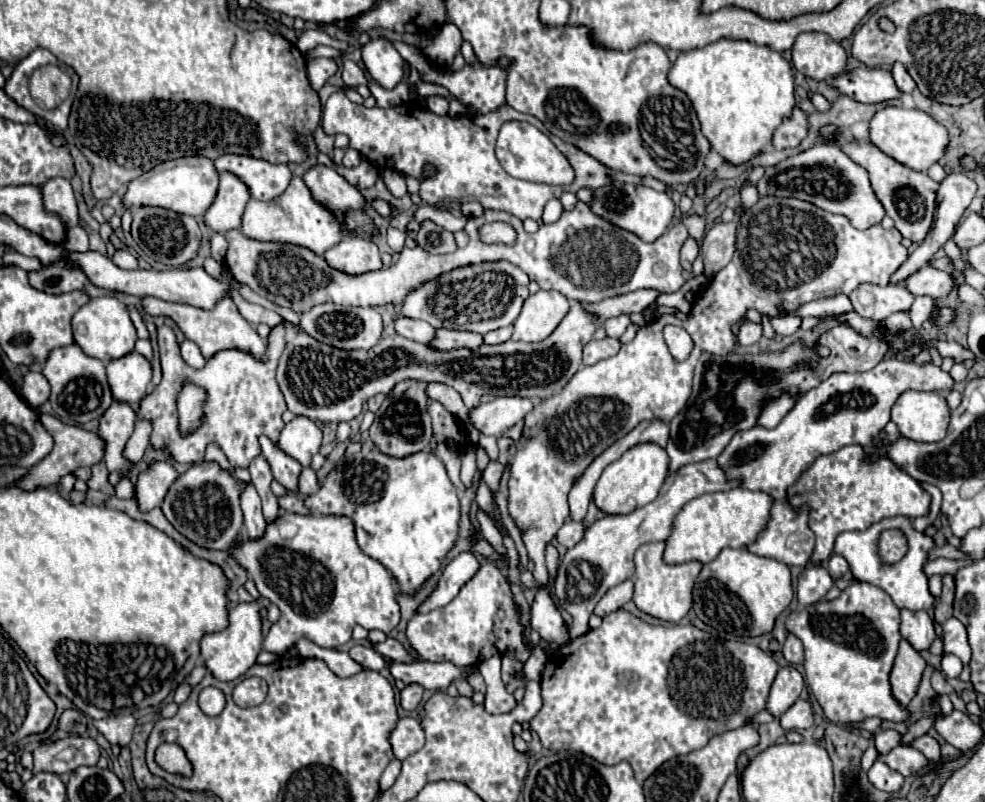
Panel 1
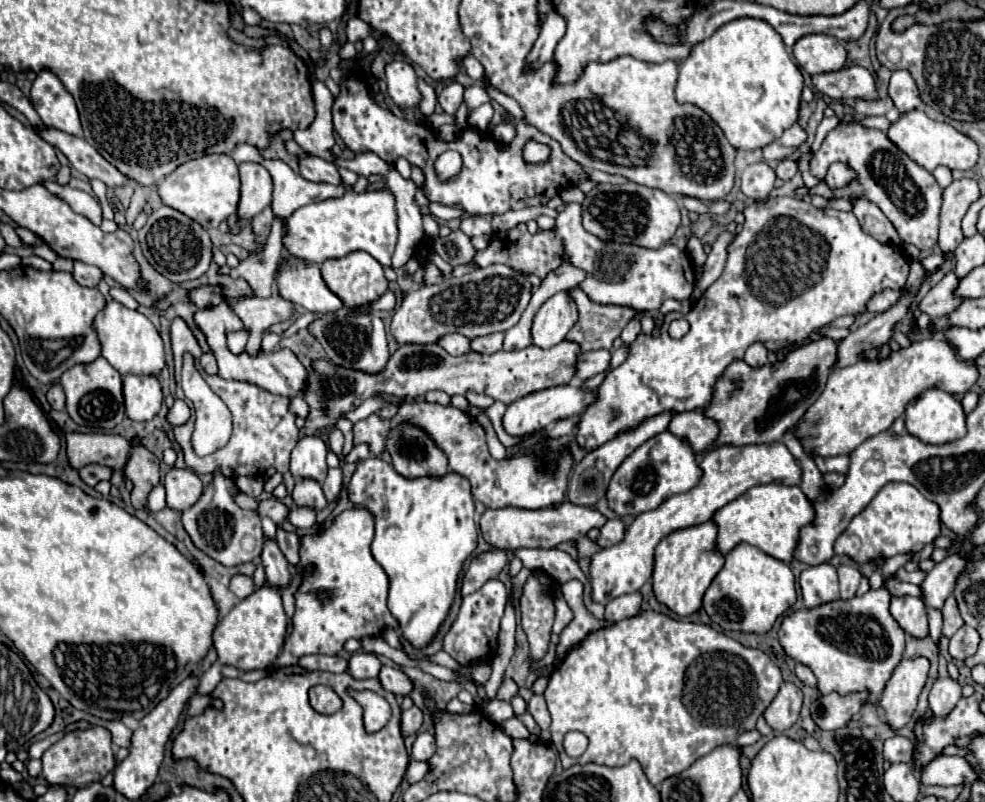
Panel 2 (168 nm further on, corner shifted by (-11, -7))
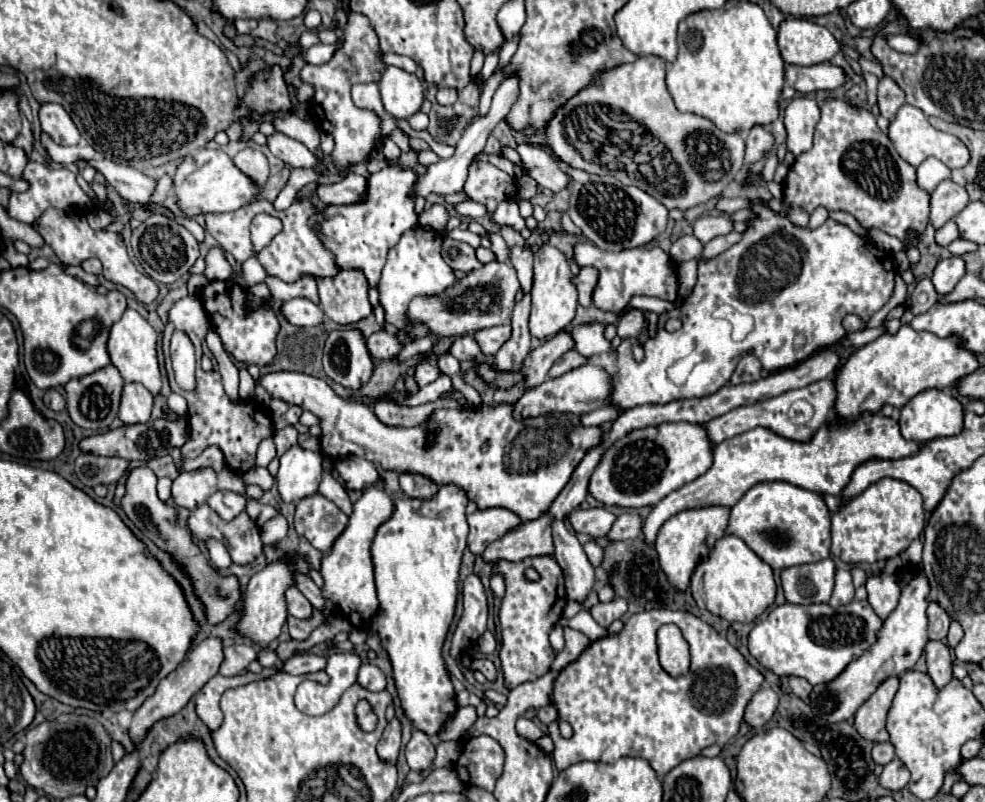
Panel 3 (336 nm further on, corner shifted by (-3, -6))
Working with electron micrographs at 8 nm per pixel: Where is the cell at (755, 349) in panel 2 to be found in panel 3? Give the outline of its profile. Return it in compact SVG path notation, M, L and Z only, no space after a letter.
M745 354L739 360L729 382L731 384L743 384L743 382L757 382L759 378L761 378L761 362L753 354Z

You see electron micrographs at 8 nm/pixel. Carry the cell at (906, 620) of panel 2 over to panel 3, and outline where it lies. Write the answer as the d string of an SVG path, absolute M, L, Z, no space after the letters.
M887 572L869 574L865 588L867 588L867 602L871 604L875 614L881 620L885 620L897 608L899 594L901 594L901 590L895 582L895 576L891 576Z

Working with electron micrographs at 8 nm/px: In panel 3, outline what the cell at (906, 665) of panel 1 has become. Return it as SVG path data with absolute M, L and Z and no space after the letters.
M887 678L873 694L871 698L857 710L855 714L855 730L871 742L887 742L889 734L885 730L885 718L891 708L893 696L897 692L899 680Z

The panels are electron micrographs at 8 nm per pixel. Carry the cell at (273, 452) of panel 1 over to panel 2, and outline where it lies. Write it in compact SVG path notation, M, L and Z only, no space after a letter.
M297 479L291 497L297 505L315 507L317 511L321 511L327 505L327 499L321 491L321 485L315 479Z

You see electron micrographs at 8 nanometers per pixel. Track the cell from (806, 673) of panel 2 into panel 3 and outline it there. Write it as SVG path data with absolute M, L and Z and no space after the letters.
M789 678L789 686L793 690L795 696L799 696L801 700L809 700L809 694L811 694L811 684L805 680L805 678Z

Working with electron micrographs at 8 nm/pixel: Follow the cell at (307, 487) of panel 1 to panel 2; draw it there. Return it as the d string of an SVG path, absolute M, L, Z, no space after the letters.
M341 467L329 469L327 479L325 479L323 485L321 485L321 487L323 487L323 493L325 493L325 497L327 497L327 501L337 499L339 491L341 491L341 481L343 481L343 471L341 471Z

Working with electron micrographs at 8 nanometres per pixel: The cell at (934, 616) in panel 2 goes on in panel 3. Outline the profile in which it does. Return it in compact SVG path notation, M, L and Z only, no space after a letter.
M929 640L925 646L925 658L927 658L929 676L933 678L935 686L945 686L949 678L953 678L953 660L949 646L945 642Z

